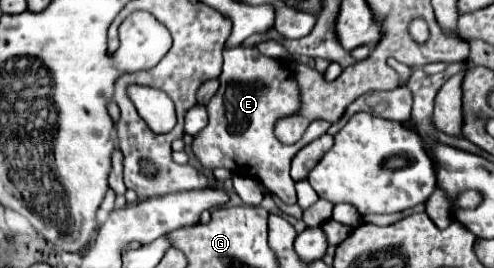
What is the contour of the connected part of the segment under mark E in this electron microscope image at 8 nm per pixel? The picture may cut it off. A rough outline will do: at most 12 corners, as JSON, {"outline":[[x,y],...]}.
{"outline":[[254,47],[224,51],[208,125],[192,139],[210,171],[254,177],[296,203],[298,143],[272,129],[300,107],[282,61]]}

